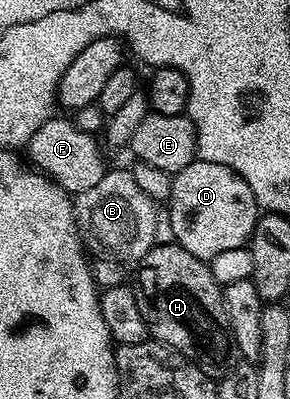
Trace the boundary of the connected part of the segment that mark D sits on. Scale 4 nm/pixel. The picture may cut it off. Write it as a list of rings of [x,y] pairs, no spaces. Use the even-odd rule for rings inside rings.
[[[194,158],[172,176],[170,231],[173,242],[179,243],[197,259],[210,260],[216,253],[247,246],[250,234],[258,224],[260,208],[252,189],[228,165]]]

